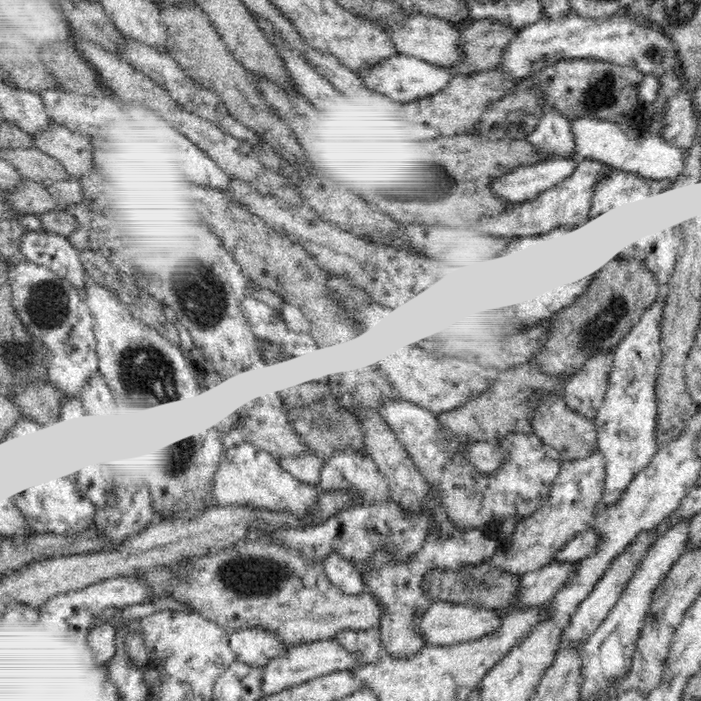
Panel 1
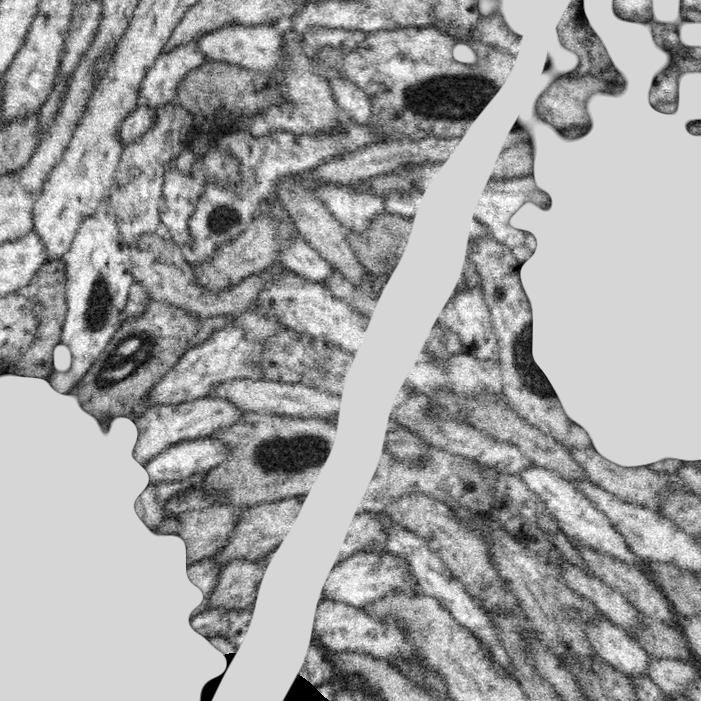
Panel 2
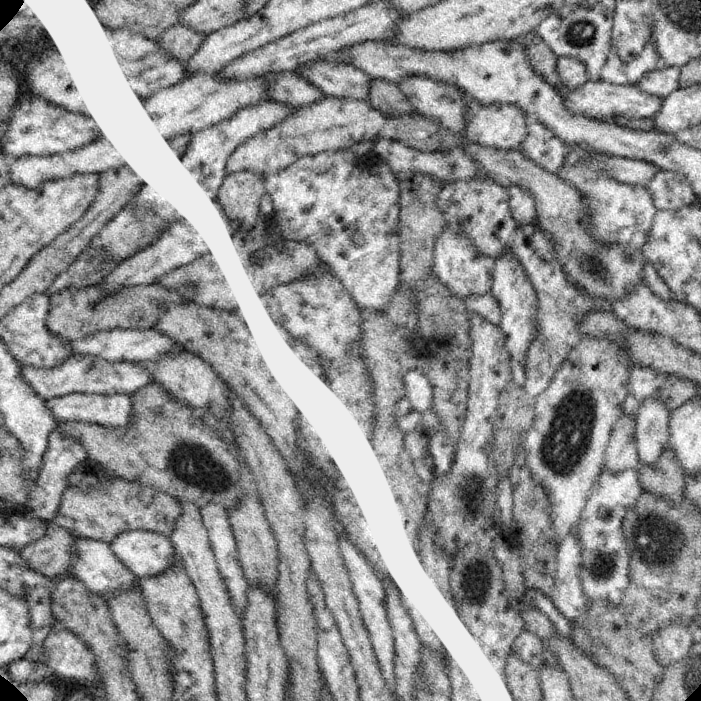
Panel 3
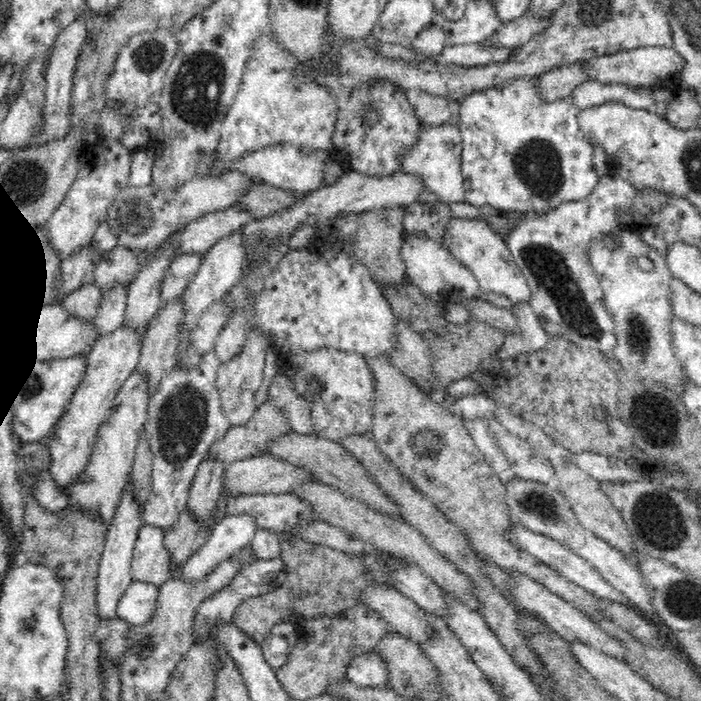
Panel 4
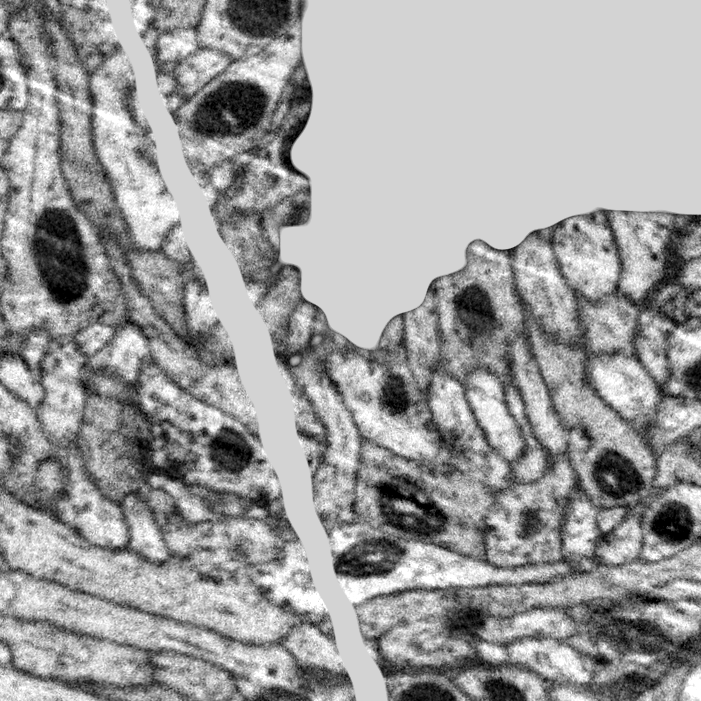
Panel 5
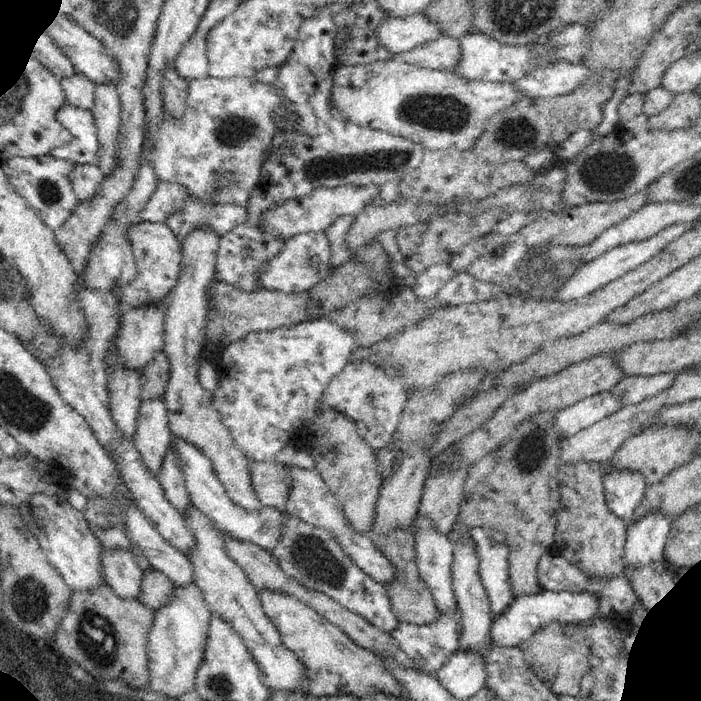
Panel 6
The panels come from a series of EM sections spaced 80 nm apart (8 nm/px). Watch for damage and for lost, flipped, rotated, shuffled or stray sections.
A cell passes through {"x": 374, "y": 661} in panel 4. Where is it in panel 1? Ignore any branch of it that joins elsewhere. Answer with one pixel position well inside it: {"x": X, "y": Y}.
{"x": 401, "y": 78}

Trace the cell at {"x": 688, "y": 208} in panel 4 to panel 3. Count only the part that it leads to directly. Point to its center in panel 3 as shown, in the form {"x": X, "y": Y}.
{"x": 645, "y": 383}

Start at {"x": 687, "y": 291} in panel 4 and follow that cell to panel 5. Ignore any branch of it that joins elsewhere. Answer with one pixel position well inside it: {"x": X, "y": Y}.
{"x": 191, "y": 73}

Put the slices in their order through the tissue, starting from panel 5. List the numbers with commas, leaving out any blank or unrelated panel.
5, 2, 1, 3, 6, 4

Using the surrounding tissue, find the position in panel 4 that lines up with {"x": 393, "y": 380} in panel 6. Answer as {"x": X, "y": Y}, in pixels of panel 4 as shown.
{"x": 378, "y": 417}

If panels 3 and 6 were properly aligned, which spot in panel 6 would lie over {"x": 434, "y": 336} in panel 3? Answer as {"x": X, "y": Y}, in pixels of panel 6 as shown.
{"x": 385, "y": 274}

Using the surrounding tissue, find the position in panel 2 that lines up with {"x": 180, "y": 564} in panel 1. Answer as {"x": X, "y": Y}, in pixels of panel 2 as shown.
{"x": 563, "y": 121}

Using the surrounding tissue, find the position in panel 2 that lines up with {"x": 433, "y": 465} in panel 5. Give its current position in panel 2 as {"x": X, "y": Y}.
{"x": 163, "y": 385}

